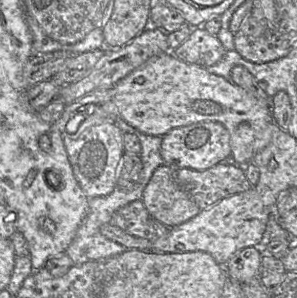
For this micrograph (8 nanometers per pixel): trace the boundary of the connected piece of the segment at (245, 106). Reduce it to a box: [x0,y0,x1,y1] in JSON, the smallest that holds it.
[114,51,274,164]

